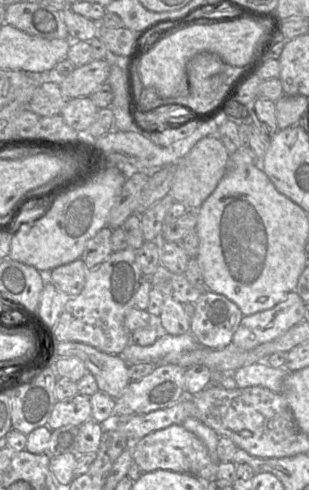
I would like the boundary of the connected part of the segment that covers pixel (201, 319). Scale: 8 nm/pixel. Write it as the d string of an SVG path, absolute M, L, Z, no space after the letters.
M205 291L194 303L190 332L202 346L222 349L232 343L243 314L239 307L224 295Z

